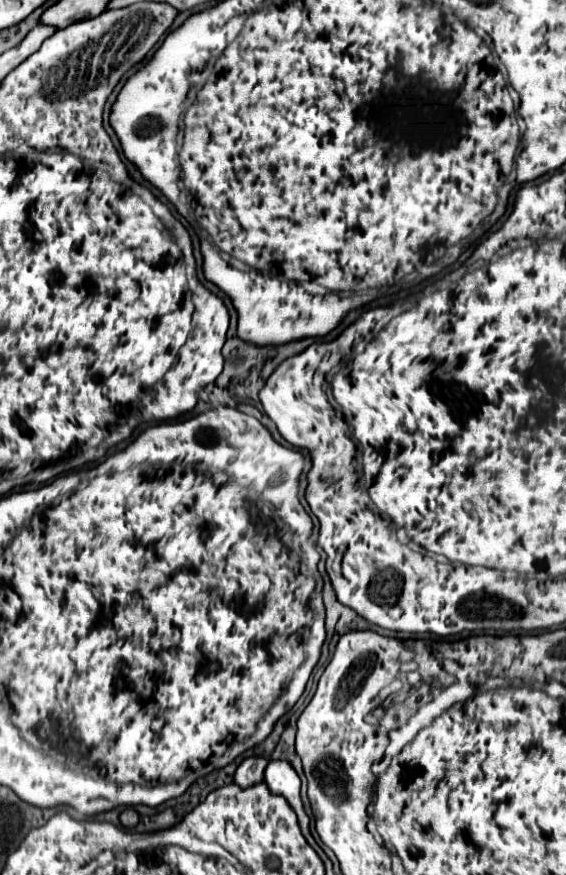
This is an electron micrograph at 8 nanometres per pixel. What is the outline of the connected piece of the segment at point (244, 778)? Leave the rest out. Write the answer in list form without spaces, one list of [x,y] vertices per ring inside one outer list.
[[[247,757],[235,771],[235,783],[241,787],[249,787],[263,781],[263,771],[267,767],[265,757]]]

